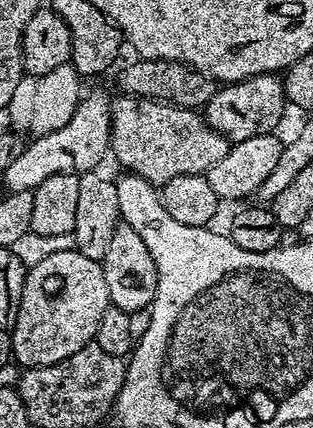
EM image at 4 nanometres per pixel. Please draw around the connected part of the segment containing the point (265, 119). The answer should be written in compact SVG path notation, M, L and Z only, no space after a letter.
M261 74L215 89L212 100L208 100L204 107L204 117L212 129L230 139L231 143L236 143L252 136L275 133L285 110L288 110L288 103L283 79L278 74Z

